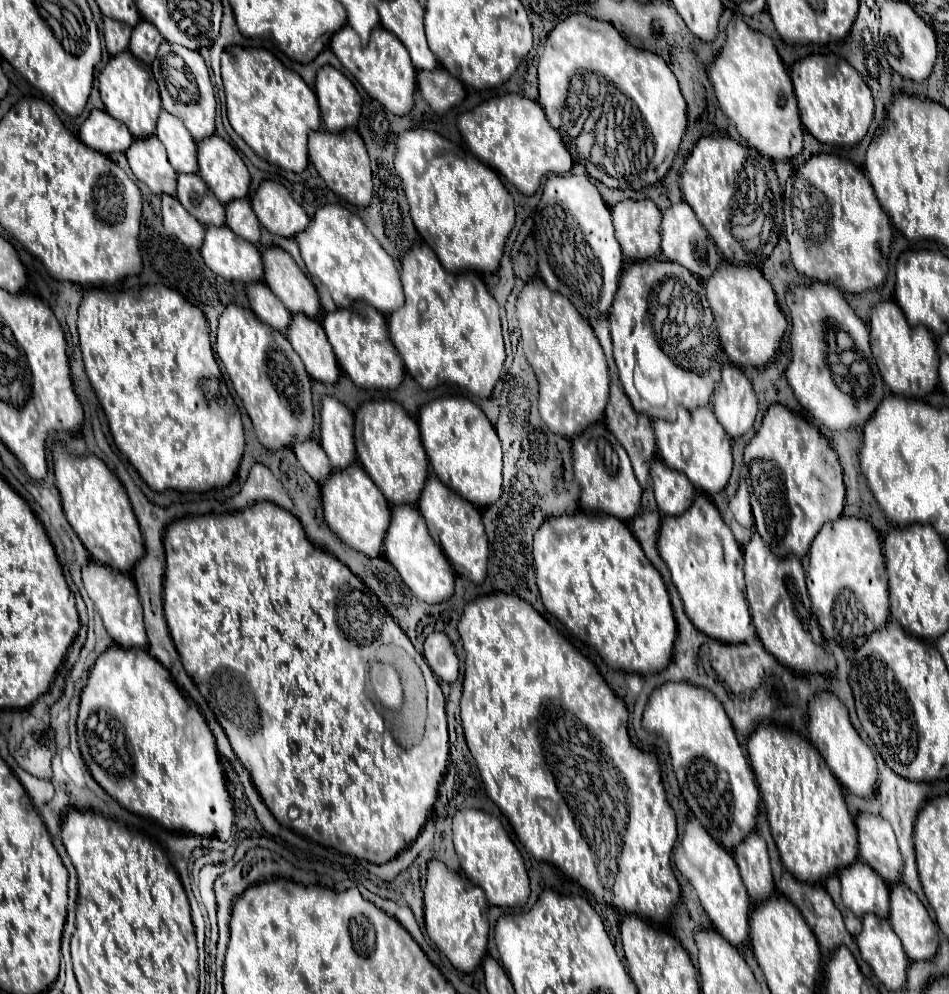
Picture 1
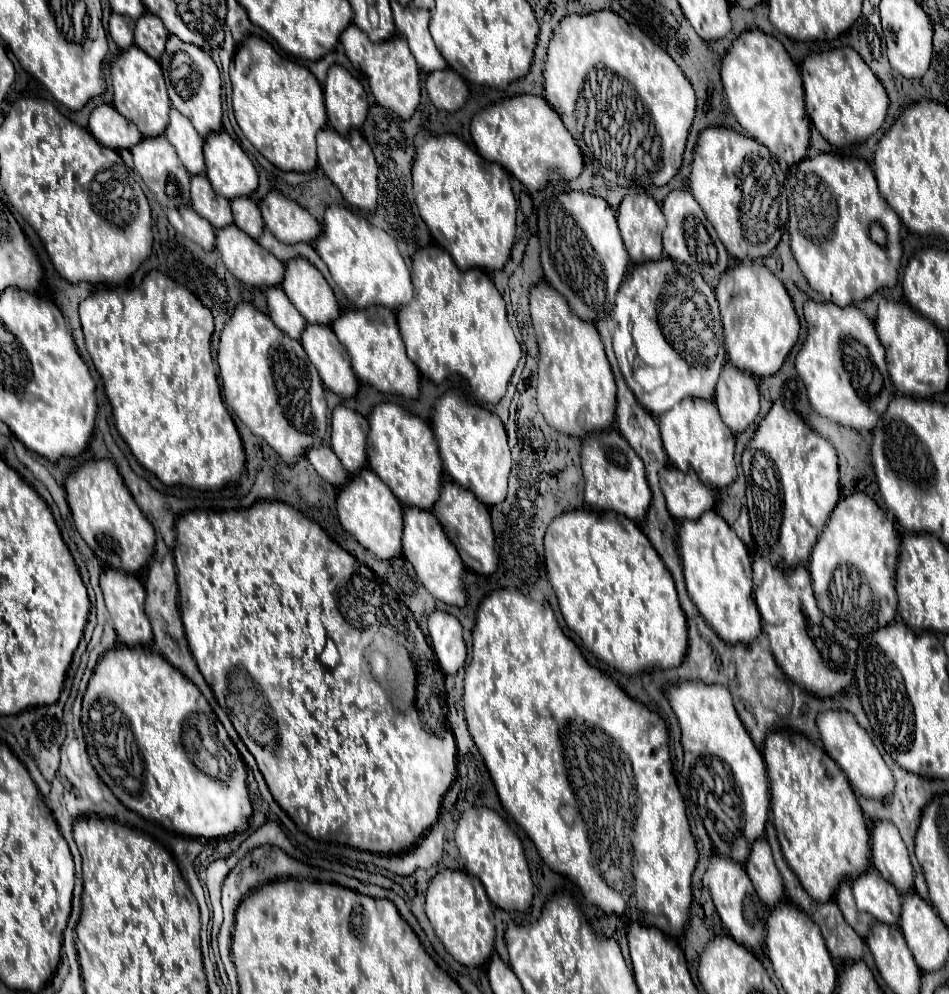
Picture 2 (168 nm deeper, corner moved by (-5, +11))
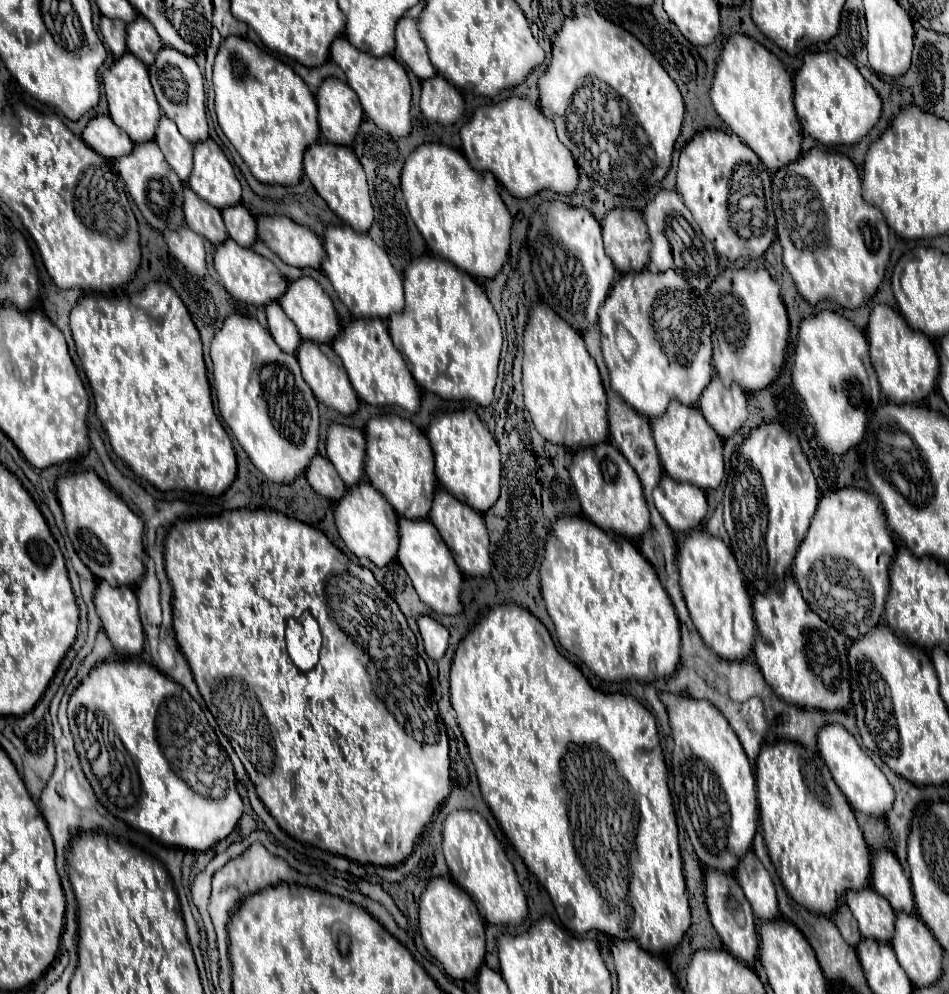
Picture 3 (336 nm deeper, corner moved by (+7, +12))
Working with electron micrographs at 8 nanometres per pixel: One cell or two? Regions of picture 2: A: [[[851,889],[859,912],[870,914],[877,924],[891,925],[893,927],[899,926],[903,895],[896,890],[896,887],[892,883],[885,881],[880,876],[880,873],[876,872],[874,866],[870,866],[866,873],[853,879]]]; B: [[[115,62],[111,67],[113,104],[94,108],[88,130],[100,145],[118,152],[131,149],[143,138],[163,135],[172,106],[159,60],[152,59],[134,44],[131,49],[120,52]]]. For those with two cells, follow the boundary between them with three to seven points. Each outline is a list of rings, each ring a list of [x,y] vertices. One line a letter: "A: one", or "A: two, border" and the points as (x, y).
A: one
B: two, border (113, 104), (115, 109), (138, 129), (142, 138)

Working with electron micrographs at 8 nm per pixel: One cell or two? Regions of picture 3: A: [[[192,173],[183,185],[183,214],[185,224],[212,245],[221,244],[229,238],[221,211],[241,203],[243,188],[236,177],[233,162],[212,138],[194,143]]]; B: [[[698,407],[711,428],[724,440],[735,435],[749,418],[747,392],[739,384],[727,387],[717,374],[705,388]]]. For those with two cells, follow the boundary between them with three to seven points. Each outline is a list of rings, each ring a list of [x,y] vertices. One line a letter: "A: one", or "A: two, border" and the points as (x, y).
A: two, border (186, 183), (207, 203), (215, 206), (220, 211)
B: one

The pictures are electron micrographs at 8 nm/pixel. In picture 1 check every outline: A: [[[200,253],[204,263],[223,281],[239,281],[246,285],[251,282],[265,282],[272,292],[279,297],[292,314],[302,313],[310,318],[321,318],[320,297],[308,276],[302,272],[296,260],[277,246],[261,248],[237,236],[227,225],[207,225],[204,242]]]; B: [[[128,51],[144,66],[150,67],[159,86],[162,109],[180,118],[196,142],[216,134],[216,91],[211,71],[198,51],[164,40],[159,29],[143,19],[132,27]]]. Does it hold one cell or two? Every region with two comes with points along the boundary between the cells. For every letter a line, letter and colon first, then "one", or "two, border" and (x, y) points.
A: two, border (261, 248), (259, 250), (263, 271), (262, 280)
B: two, border (164, 40), (158, 46), (149, 65)

